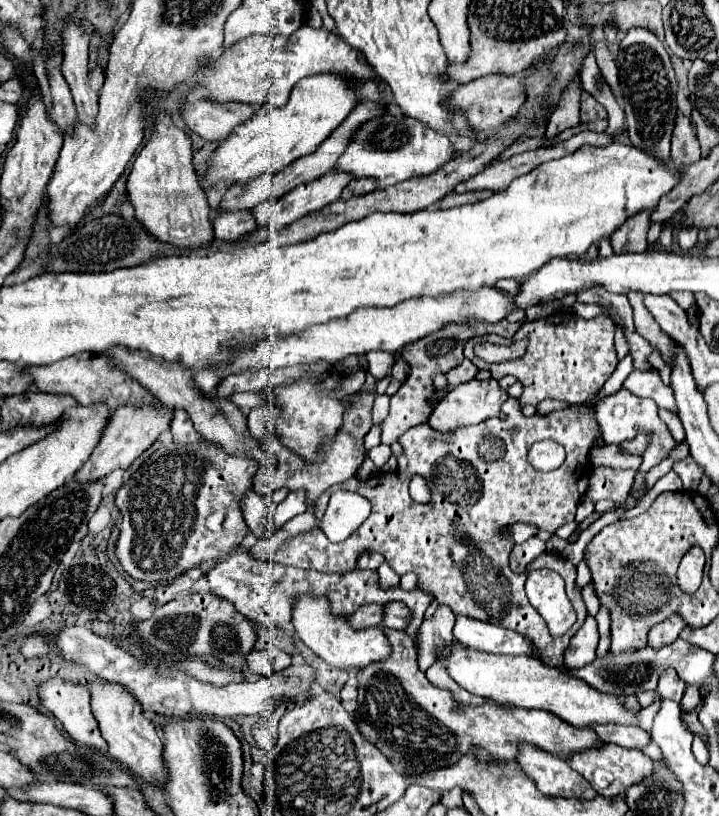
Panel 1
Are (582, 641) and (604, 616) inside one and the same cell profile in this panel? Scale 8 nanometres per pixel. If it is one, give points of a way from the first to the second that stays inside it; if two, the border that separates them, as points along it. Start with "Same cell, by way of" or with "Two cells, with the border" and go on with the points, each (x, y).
Two cells, with the border (595, 617), (597, 621), (597, 628), (599, 631), (599, 645), (596, 649), (597, 658)

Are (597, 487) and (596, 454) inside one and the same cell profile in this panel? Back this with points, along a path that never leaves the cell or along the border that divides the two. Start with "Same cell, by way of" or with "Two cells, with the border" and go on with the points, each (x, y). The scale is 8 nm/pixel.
Two cells, with the border (592, 468), (607, 467), (615, 470), (631, 469), (636, 472)

